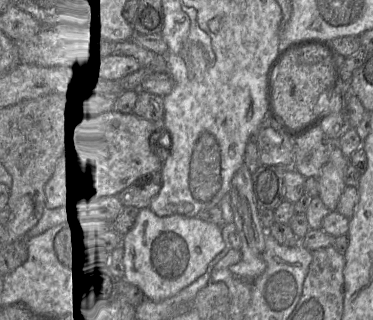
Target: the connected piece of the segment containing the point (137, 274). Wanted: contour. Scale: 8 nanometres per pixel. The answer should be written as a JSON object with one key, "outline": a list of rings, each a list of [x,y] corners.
{"outline":[[[149,207],[140,209],[132,230],[124,235],[127,281],[139,287],[146,299],[161,301],[173,297],[192,284],[207,270],[210,262],[224,249],[221,226],[199,217],[181,215],[157,216]]]}

